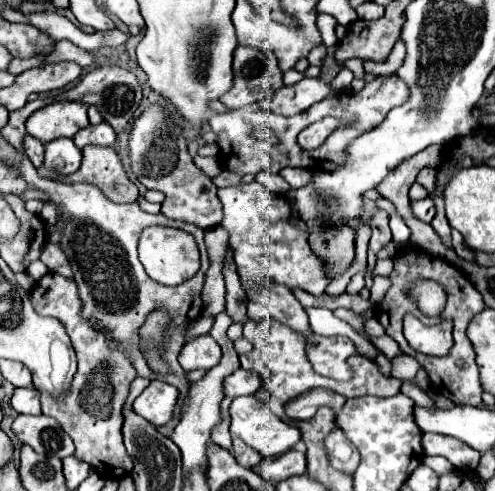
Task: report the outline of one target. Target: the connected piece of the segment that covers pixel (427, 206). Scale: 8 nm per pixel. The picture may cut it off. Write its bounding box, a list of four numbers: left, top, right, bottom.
[410,196,434,222]

